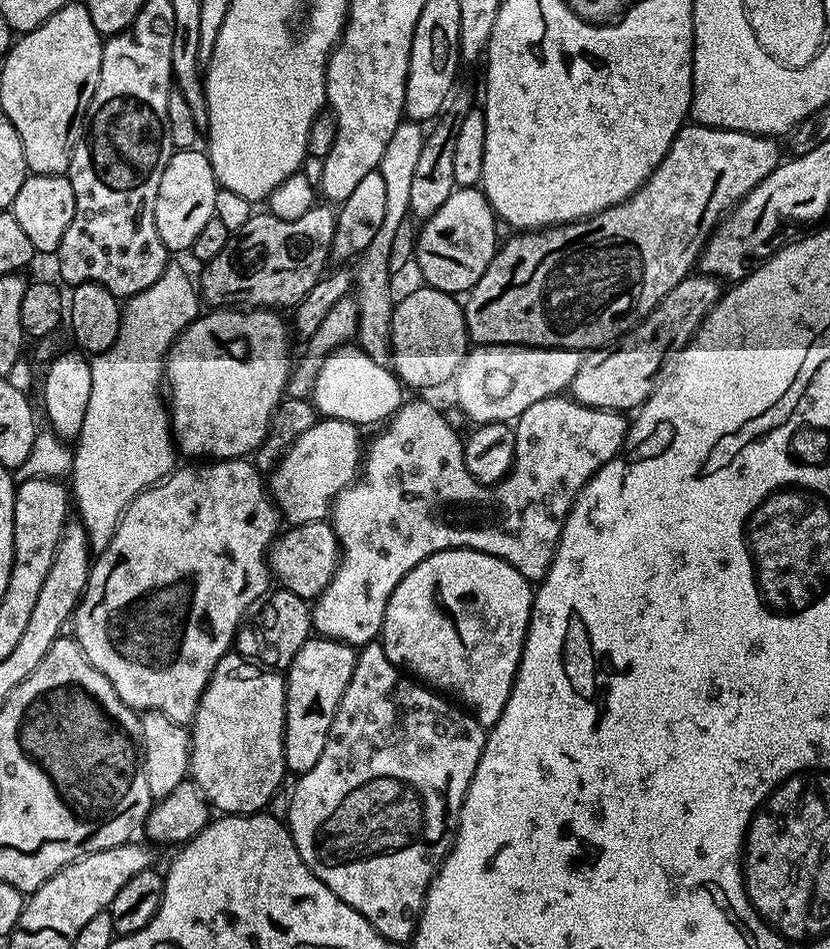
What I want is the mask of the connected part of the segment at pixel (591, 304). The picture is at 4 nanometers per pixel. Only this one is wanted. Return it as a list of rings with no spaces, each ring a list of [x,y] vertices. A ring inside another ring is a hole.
[[[699,122],[685,123],[684,127],[678,130],[678,134],[674,138],[674,142],[670,146],[670,150],[666,154],[666,158],[662,158],[662,162],[652,171],[650,178],[638,189],[629,200],[623,200],[621,204],[610,206],[606,210],[602,210],[593,216],[587,216],[584,220],[575,220],[569,224],[558,224],[551,228],[541,228],[539,230],[524,230],[519,234],[512,234],[508,241],[501,243],[496,250],[496,256],[487,266],[485,273],[482,274],[476,285],[469,289],[466,293],[466,299],[463,301],[464,317],[466,318],[466,330],[468,331],[469,341],[473,345],[481,344],[522,344],[534,348],[575,348],[577,350],[585,350],[584,348],[596,348],[592,350],[600,350],[605,346],[611,345],[613,342],[619,341],[628,335],[637,324],[640,324],[652,311],[658,306],[658,302],[662,302],[662,298],[666,298],[666,294],[670,294],[670,290],[674,290],[674,286],[678,286],[678,282],[682,282],[697,267],[700,252],[704,249],[705,242],[708,241],[712,231],[715,230],[717,224],[739,204],[742,198],[746,198],[746,194],[750,194],[750,190],[754,190],[754,186],[758,186],[758,182],[762,182],[766,178],[766,174],[770,174],[775,170],[777,164],[781,163],[780,148],[776,145],[777,141],[771,136],[757,136],[754,132],[735,132],[734,130],[726,130],[725,128],[707,128],[705,124]]]

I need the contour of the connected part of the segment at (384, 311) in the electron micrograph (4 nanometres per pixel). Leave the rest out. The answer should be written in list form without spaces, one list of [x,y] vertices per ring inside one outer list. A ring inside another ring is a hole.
[[[401,122],[398,130],[394,130],[394,135],[386,145],[386,154],[382,154],[382,162],[379,171],[386,181],[386,218],[382,218],[382,230],[374,234],[374,242],[366,246],[360,253],[354,264],[354,295],[356,305],[360,311],[358,326],[354,337],[355,343],[363,352],[370,354],[374,362],[387,365],[392,359],[392,310],[394,307],[394,295],[392,296],[392,276],[388,271],[392,268],[392,247],[396,244],[396,235],[400,232],[400,227],[404,224],[404,216],[409,215],[410,206],[410,186],[414,182],[414,169],[418,167],[418,157],[422,154],[424,145],[425,129],[416,122]]]

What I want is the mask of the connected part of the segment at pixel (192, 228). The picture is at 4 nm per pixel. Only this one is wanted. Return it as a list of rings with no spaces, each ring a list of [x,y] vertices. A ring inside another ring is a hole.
[[[196,148],[173,151],[166,170],[162,170],[162,182],[158,182],[158,202],[154,202],[158,238],[162,238],[169,253],[187,253],[194,238],[198,238],[202,226],[214,219],[214,194],[217,187],[207,151]]]

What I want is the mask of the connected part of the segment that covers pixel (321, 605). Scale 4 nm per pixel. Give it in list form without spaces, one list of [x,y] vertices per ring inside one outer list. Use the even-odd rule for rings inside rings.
[[[568,394],[542,398],[542,402],[534,402],[534,406],[527,408],[514,422],[516,449],[512,459],[512,471],[496,484],[479,484],[470,474],[470,470],[466,470],[464,440],[462,436],[459,436],[461,433],[450,426],[445,413],[440,408],[438,410],[434,405],[427,404],[424,400],[411,400],[401,404],[400,409],[393,414],[391,420],[383,425],[380,431],[384,432],[378,433],[369,444],[367,441],[366,451],[362,456],[362,467],[356,479],[350,486],[346,486],[337,494],[336,501],[332,504],[330,523],[332,529],[336,531],[336,537],[340,543],[340,564],[336,567],[334,578],[328,583],[326,590],[322,590],[322,594],[317,596],[311,605],[313,629],[319,635],[327,636],[330,640],[340,640],[344,644],[353,646],[373,643],[383,633],[384,611],[390,602],[390,594],[394,594],[398,582],[402,582],[402,578],[406,578],[406,574],[410,574],[410,570],[414,570],[414,566],[418,566],[435,552],[444,552],[447,548],[473,548],[476,552],[485,552],[494,558],[502,558],[530,582],[543,580],[556,553],[556,547],[573,502],[586,486],[586,482],[590,482],[592,475],[602,466],[606,466],[606,462],[610,462],[610,458],[619,454],[630,423],[629,417],[625,413],[603,412],[601,408],[591,408],[580,404]]]

